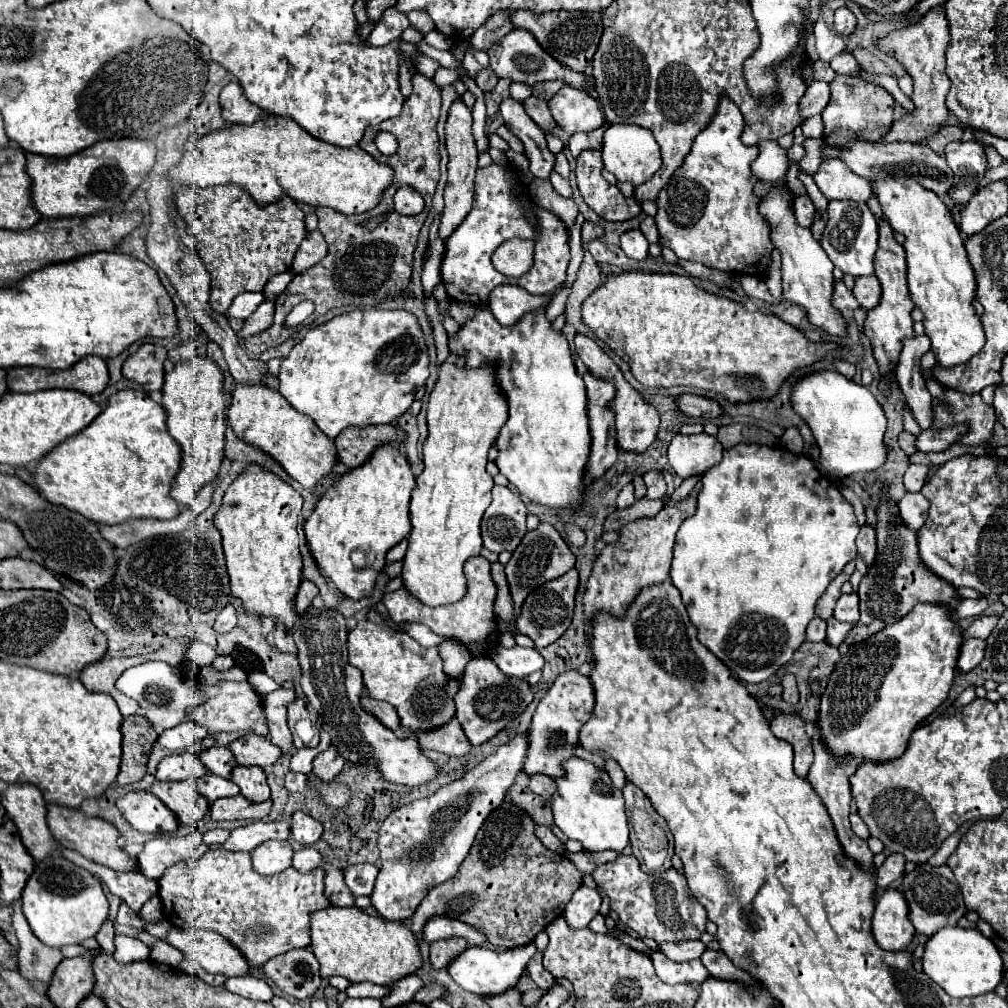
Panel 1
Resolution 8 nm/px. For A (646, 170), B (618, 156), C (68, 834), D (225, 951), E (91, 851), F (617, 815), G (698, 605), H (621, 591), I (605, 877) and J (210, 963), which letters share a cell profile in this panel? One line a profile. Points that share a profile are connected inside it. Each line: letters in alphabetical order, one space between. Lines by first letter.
A B
C E
D J
F
G
H
I

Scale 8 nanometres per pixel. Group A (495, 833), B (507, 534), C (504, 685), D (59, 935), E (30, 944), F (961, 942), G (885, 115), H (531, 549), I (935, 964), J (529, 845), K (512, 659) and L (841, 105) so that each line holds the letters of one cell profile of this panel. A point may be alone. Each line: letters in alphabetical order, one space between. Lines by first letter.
A J
B
C
D
E
F I
G L
H
K

